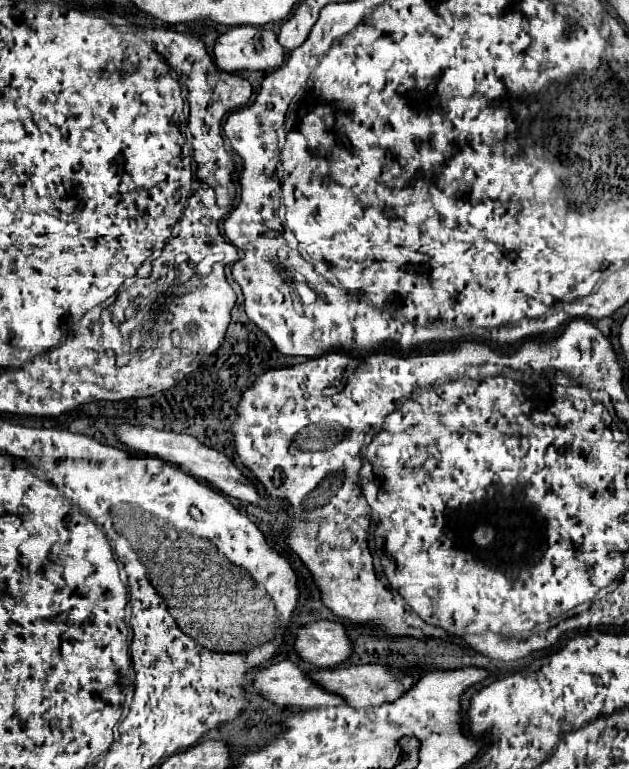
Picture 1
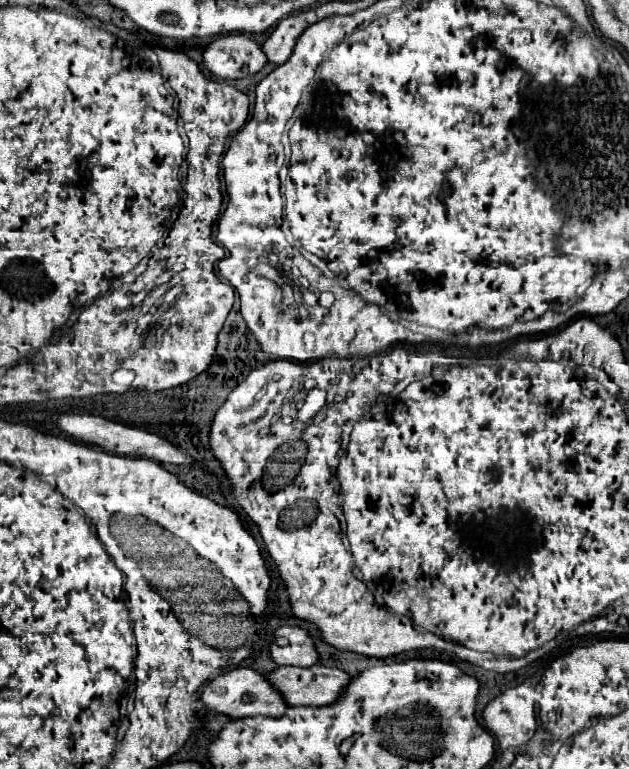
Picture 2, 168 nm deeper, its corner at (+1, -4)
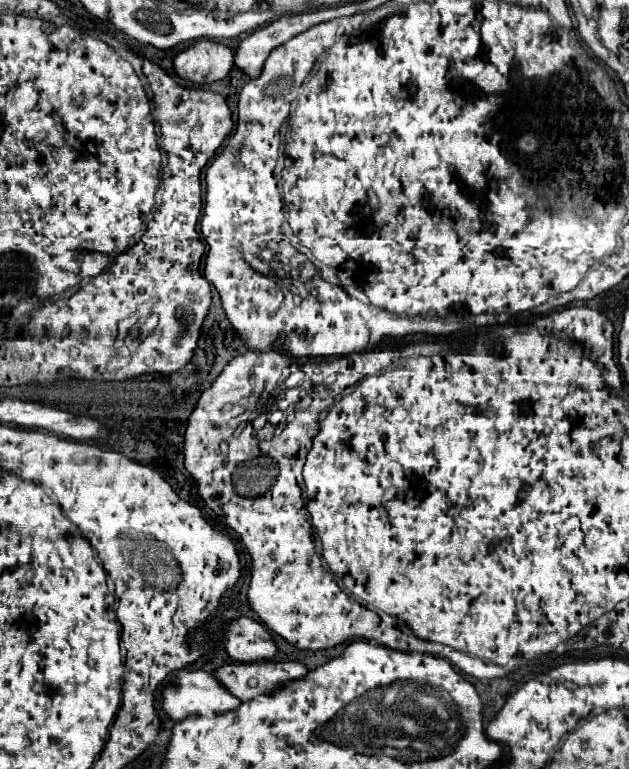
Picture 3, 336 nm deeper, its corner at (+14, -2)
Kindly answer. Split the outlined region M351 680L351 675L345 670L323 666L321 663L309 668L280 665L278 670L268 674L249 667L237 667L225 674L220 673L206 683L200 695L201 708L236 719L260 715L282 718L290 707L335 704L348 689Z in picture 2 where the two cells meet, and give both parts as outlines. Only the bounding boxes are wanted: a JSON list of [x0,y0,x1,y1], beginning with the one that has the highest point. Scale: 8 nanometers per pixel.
[[266,663,352,707],[200,668,290,718]]

